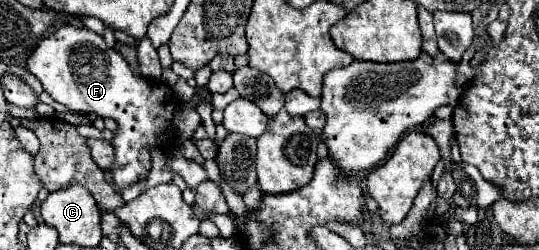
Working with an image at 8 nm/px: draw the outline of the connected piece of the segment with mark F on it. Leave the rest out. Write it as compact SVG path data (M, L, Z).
M63 24L55 32L45 36L29 56L27 70L33 76L37 76L37 80L43 84L43 90L55 102L67 106L73 112L91 112L97 114L99 118L113 118L117 122L117 132L115 138L111 140L111 146L115 150L115 160L109 170L119 190L147 180L151 170L151 150L159 146L163 132L171 126L171 120L179 108L177 94L161 82L153 83L141 76L133 76L123 56L115 48L109 48L101 34L73 24Z

